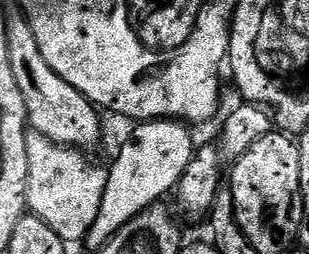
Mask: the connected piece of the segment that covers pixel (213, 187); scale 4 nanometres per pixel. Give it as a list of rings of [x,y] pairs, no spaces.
[[[238,104],[228,111],[225,127],[221,130],[221,143],[218,146],[196,147],[187,172],[183,172],[181,181],[175,191],[177,202],[193,218],[204,219],[213,209],[217,194],[223,188],[221,182],[221,154],[228,160],[236,160],[244,156],[247,148],[255,144],[255,140],[263,140],[263,136],[274,133],[275,118],[270,111],[256,104]]]

